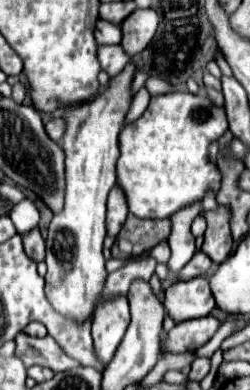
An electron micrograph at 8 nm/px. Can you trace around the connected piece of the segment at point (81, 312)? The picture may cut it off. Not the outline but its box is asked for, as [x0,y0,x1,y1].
[45,62,137,322]

